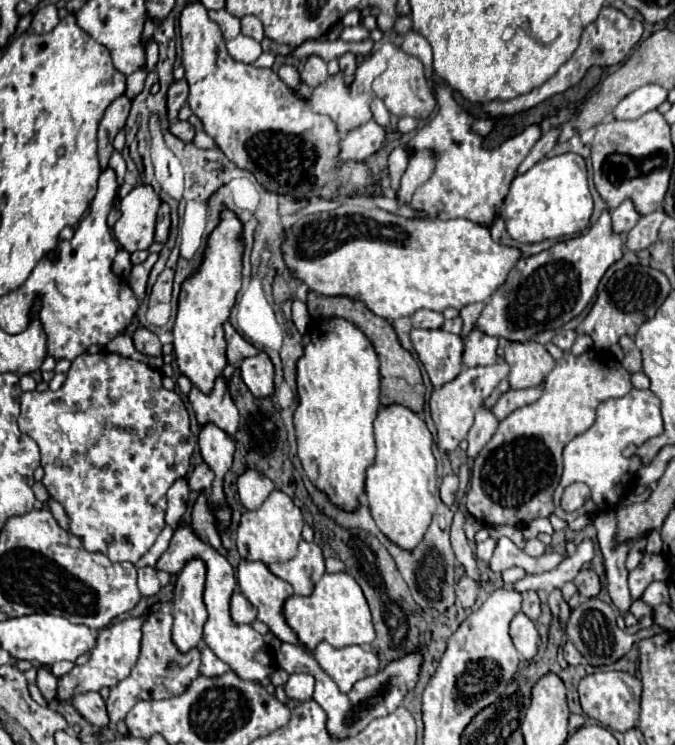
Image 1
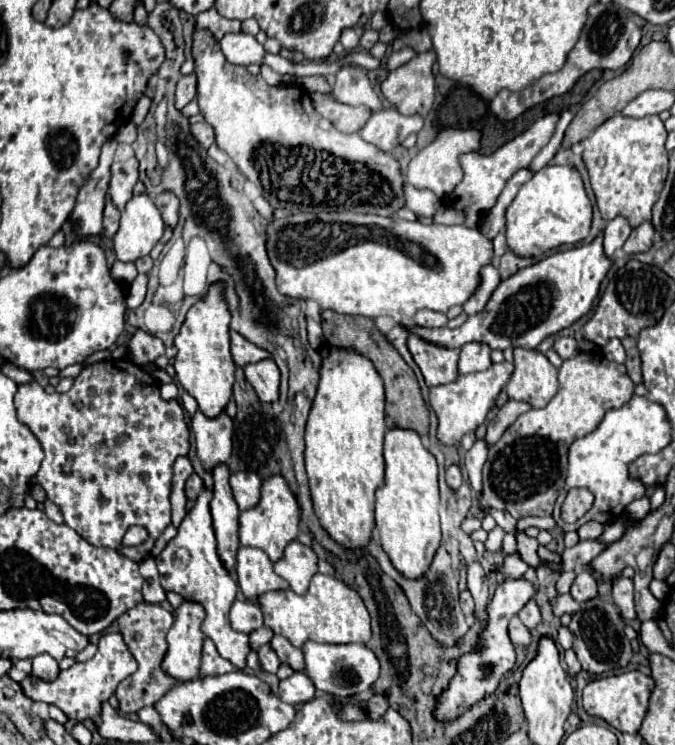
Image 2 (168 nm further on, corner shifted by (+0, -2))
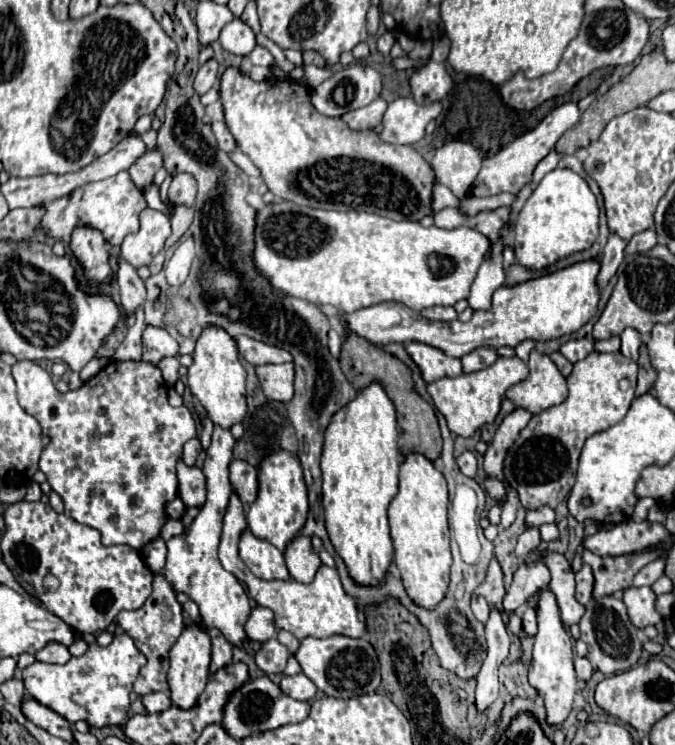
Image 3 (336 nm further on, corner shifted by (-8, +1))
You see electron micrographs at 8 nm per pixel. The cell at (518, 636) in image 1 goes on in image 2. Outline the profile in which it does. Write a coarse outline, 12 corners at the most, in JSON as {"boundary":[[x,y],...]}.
{"boundary":[[518,616],[510,620],[508,632],[514,646],[532,644],[530,630]]}

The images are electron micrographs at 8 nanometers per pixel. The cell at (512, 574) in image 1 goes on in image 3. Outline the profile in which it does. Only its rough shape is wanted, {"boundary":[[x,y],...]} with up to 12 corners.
{"boundary":[[528,527],[516,545],[516,555],[524,559],[540,545],[538,527]]}

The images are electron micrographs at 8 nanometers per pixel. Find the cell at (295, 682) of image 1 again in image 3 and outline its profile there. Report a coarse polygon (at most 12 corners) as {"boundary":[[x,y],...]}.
{"boundary":[[304,673],[282,677],[280,689],[298,701],[310,701],[316,685]]}

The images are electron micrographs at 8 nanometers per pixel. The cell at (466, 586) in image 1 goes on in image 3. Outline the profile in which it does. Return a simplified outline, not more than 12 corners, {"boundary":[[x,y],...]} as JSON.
{"boundary":[[472,597],[472,613],[486,623],[490,605],[484,597]]}

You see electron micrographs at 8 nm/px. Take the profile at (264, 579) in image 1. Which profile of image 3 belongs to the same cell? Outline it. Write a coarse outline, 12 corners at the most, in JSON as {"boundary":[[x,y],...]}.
{"boundary":[[240,535],[240,559],[260,579],[288,579],[284,553]]}

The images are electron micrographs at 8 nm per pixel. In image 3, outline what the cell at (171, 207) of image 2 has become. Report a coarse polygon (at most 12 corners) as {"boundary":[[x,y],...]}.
{"boundary":[[188,173],[174,175],[168,199],[194,205],[196,179]]}

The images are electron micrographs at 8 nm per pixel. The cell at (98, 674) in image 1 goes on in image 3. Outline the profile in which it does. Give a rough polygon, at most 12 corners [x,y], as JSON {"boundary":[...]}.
{"boundary":[[132,637],[64,665],[34,661],[26,691],[68,723],[126,723],[146,657]]}

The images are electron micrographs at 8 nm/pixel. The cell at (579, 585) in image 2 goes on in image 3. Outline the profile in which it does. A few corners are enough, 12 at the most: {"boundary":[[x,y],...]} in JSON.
{"boundary":[[588,565],[576,573],[576,599],[592,599],[594,575]]}

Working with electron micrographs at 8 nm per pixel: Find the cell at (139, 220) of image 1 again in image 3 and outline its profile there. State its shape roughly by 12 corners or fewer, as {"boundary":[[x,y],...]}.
{"boundary":[[154,209],[140,215],[140,231],[126,235],[122,257],[150,265],[164,249],[170,219]]}

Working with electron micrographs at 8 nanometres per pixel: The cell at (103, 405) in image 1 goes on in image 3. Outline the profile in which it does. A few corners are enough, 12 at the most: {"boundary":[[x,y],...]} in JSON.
{"boundary":[[16,361],[40,471],[104,545],[140,549],[196,437],[160,369],[60,393]]}

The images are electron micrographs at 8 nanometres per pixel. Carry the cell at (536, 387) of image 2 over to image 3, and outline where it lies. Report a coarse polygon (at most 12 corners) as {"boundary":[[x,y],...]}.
{"boundary":[[532,351],[528,379],[506,391],[532,415],[568,397],[548,355]]}

